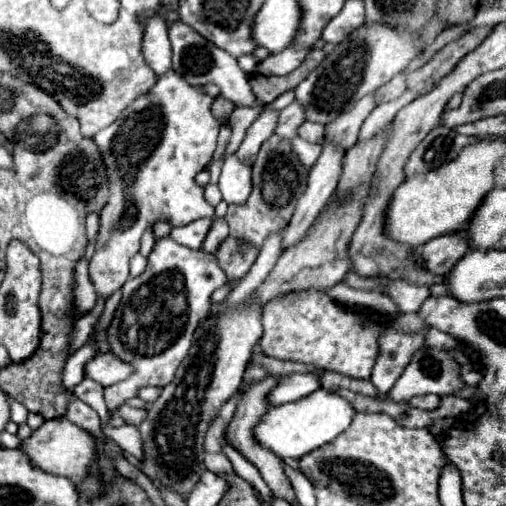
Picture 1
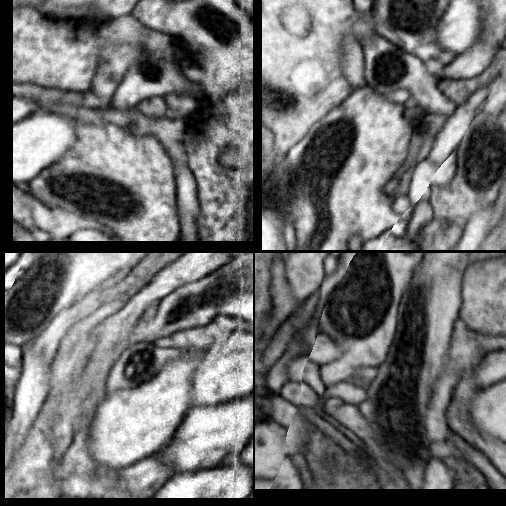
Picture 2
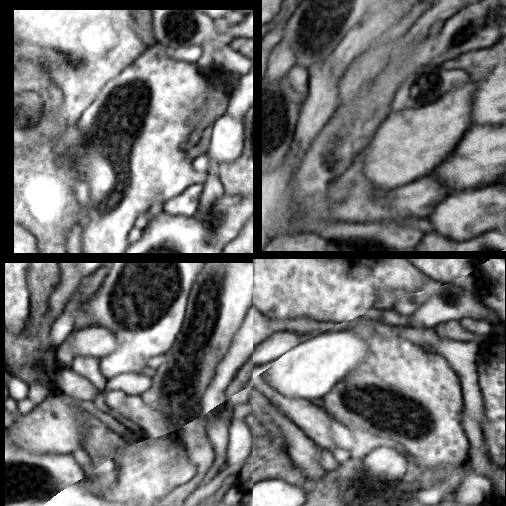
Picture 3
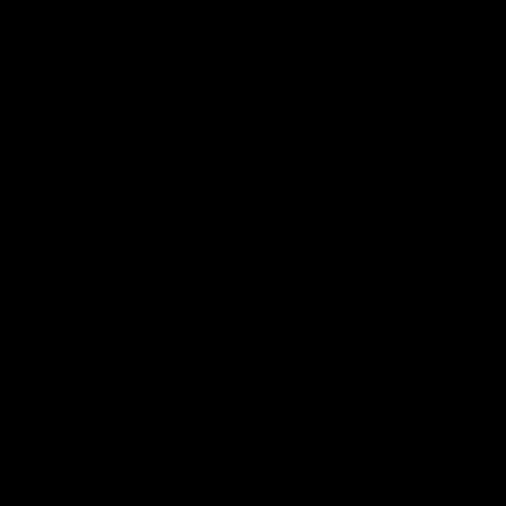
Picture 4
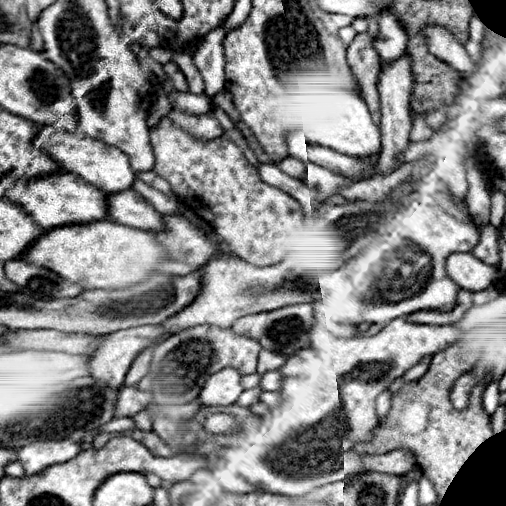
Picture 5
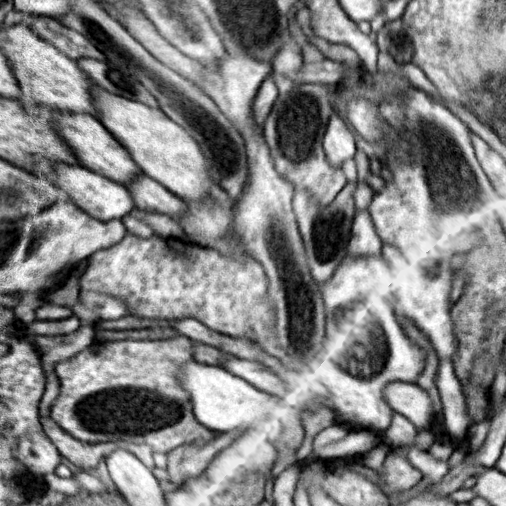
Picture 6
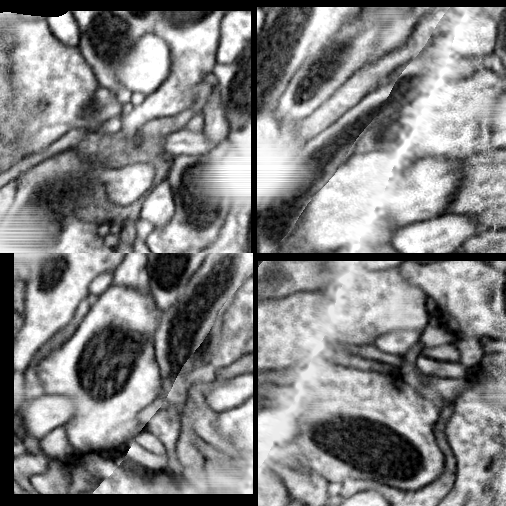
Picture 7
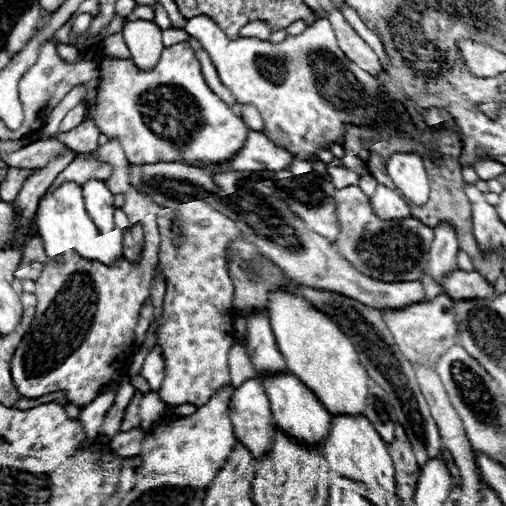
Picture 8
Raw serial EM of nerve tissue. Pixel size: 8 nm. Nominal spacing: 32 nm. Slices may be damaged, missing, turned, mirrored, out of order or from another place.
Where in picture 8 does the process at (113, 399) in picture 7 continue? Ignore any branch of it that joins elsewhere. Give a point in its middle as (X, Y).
(164, 114)

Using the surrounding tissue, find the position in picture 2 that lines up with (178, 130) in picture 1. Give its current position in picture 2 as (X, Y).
(369, 139)

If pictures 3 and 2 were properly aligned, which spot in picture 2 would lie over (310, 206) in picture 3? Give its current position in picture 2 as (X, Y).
(33, 483)

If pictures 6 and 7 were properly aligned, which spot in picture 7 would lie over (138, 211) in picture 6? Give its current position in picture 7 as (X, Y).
(386, 246)

